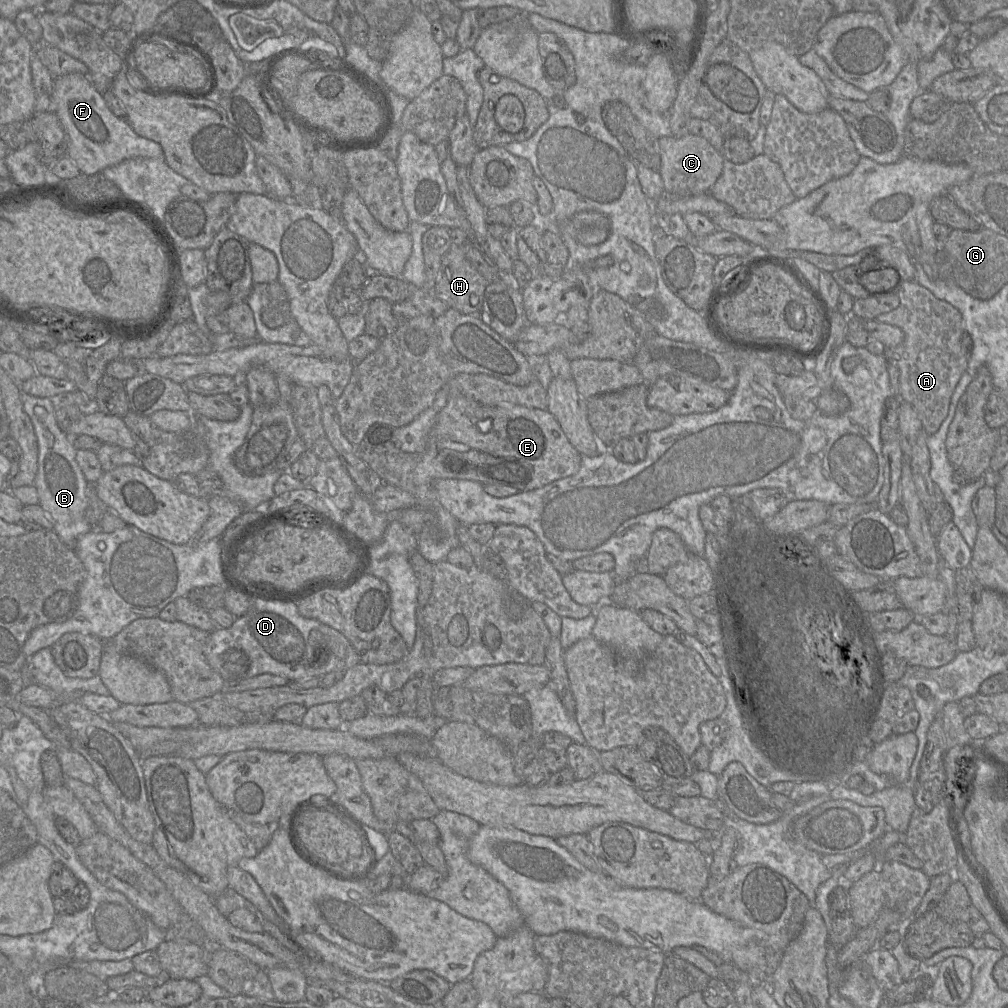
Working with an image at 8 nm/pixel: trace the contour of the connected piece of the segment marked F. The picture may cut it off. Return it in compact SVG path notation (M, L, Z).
M66 74L54 79L52 109L67 135L67 156L82 174L92 175L126 159L157 158L165 160L160 144L136 134L127 120L116 117L106 105L103 94L93 86L88 75Z

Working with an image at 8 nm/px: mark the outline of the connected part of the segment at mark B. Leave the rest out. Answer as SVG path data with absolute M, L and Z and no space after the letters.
M22 392L21 402L24 412L31 420L38 443L38 468L33 485L38 492L39 505L53 522L53 531L59 539L74 550L78 538L93 529L86 519L88 481L76 462L76 448L72 438L56 422L50 398Z

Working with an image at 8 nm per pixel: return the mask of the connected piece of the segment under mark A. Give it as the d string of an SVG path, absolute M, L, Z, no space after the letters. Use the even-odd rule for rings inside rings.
M915 280L903 281L897 293L899 306L887 313L880 314L875 320L897 326L905 334L904 341L898 346L885 350L887 363L895 366L899 371L901 400L910 403L916 410L923 429L927 435L935 434L948 415L951 396L961 376L967 370L968 359L963 346L962 315L954 306L936 298L926 287L921 286Z

